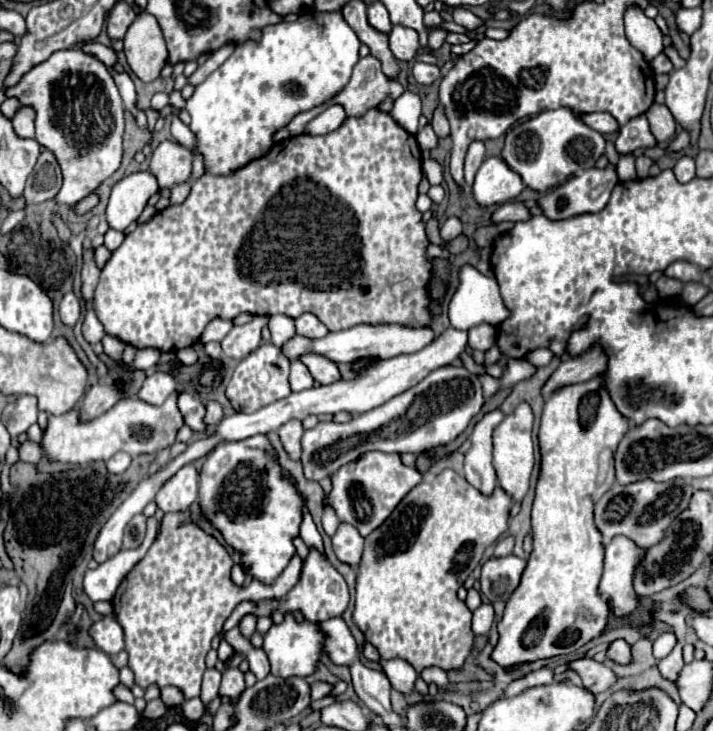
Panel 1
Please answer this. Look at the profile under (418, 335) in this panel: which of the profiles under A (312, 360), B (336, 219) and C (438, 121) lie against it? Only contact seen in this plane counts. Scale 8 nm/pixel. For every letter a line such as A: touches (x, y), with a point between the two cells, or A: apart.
A: touches (320, 354)
B: touches (379, 323)
C: apart

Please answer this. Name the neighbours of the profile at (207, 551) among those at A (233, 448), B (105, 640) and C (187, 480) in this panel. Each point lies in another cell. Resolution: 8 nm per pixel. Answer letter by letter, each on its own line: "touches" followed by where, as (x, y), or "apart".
A: touches (278, 575)
B: touches (122, 630)
C: touches (177, 510)

